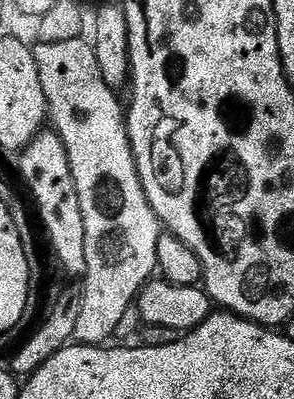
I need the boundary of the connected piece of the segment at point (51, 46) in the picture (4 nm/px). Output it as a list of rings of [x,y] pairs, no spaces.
[[[85,38],[71,42],[37,42],[32,49],[35,66],[39,66],[39,82],[43,82],[43,94],[49,107],[47,120],[52,131],[59,134],[63,146],[67,146],[75,190],[79,190],[79,206],[83,206],[83,230],[87,230],[85,285],[79,288],[82,305],[73,340],[79,344],[105,346],[114,339],[119,322],[141,295],[141,289],[154,279],[158,271],[157,243],[163,235],[161,219],[147,202],[129,145],[122,101],[120,104],[115,89],[103,82],[103,74],[99,74],[99,58],[95,58],[92,43]]]

